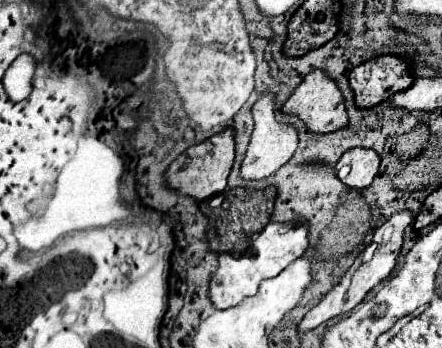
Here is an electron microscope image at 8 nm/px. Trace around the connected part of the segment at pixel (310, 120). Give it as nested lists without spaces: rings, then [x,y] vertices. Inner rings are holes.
[[[313,70],[313,72],[309,72],[303,78],[303,82],[299,84],[299,88],[293,92],[293,96],[285,102],[283,112],[297,114],[299,118],[305,120],[307,130],[309,132],[317,132],[317,134],[335,132],[339,128],[345,128],[345,124],[349,124],[343,92],[339,90],[339,84],[331,76],[327,76],[325,70]]]

